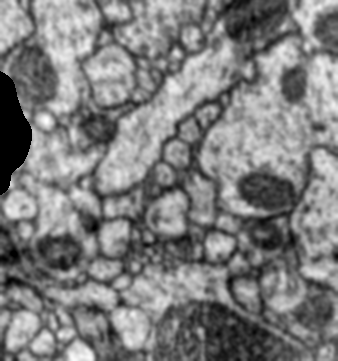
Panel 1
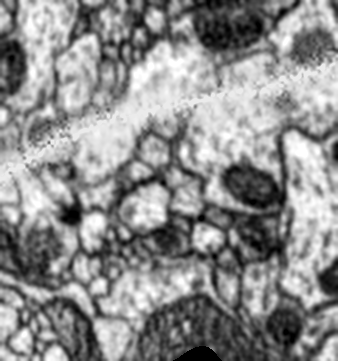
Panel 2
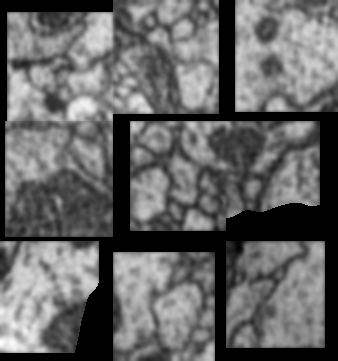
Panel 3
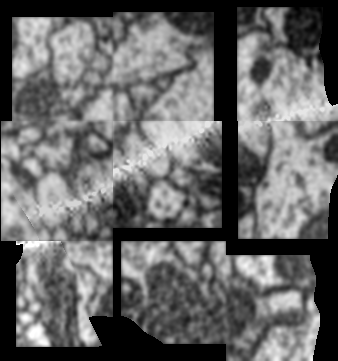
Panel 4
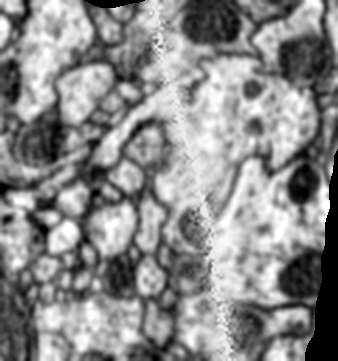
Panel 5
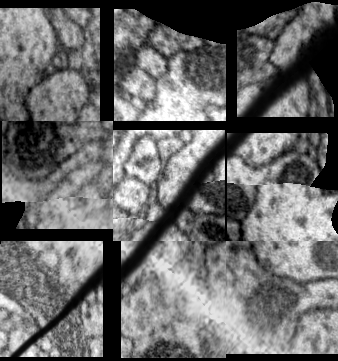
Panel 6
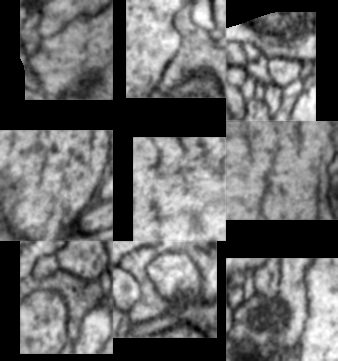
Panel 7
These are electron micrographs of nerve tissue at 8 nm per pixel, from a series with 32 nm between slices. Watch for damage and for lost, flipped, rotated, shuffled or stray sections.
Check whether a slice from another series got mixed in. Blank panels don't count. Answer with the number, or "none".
7

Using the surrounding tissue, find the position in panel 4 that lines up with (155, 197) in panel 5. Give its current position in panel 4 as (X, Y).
(145, 136)

